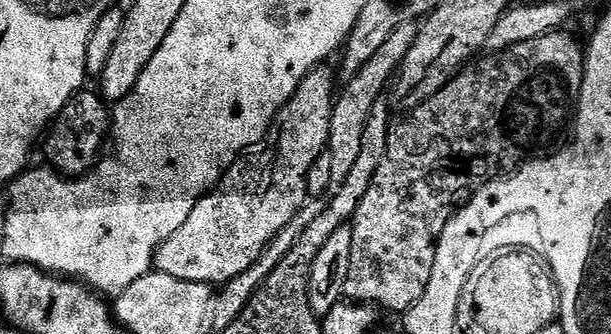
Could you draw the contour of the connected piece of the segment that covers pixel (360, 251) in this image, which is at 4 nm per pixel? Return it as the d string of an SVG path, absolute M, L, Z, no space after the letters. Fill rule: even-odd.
M556 30L545 34L541 38L533 38L533 42L521 42L517 46L507 48L498 54L487 54L474 62L468 63L458 76L451 77L447 84L438 92L433 94L417 107L406 113L404 120L396 119L391 126L387 153L373 178L373 186L369 186L369 194L361 198L361 206L357 206L355 219L351 221L353 230L353 254L349 258L349 278L345 278L344 297L348 301L357 304L370 304L380 309L388 308L391 312L405 314L417 302L421 302L421 294L425 294L425 286L429 286L429 278L433 274L433 258L435 257L435 246L439 242L439 236L445 230L456 212L463 207L467 201L474 198L480 188L484 188L490 180L496 179L499 164L506 160L519 160L526 162L532 158L542 158L552 155L568 143L573 132L576 112L579 107L579 95L583 89L583 65L585 63L585 48L578 44L567 30Z

